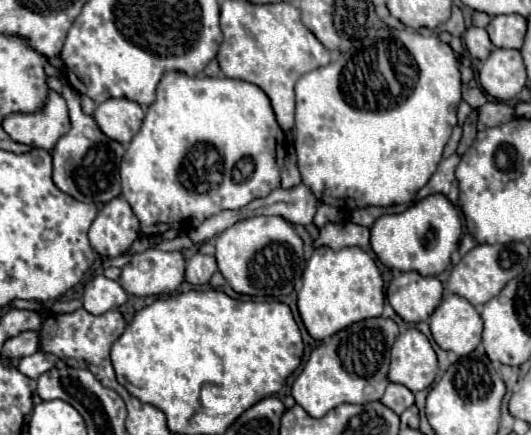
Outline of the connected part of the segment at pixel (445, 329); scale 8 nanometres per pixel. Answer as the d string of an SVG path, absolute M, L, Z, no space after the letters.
M450 295L430 315L430 331L444 351L468 355L480 343L482 319L464 297Z

